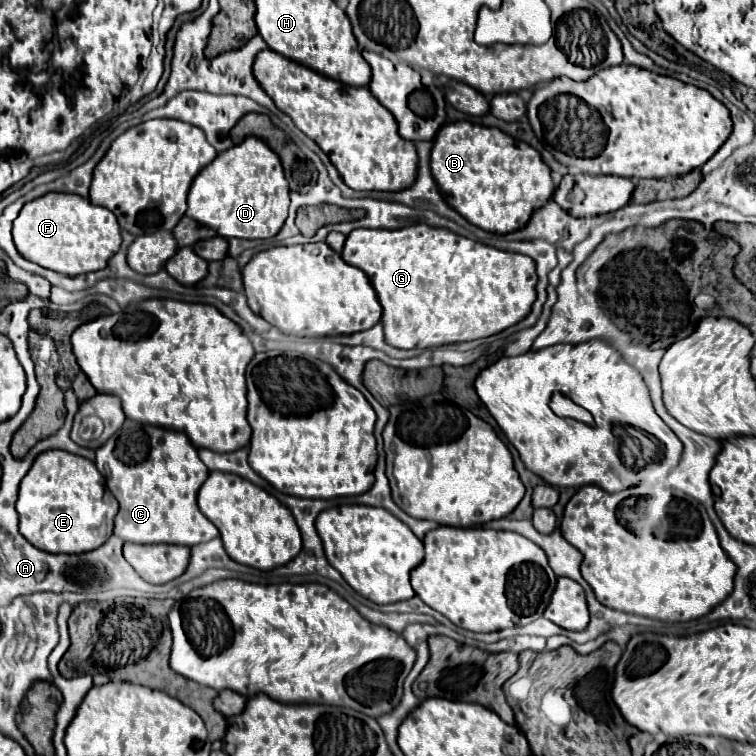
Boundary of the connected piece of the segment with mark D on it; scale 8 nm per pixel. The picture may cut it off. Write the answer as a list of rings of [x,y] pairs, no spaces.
[[[247,137],[241,145],[235,145],[215,157],[211,165],[207,165],[193,181],[193,187],[189,189],[187,205],[189,209],[186,215],[191,219],[211,227],[217,231],[217,235],[231,239],[269,239],[279,233],[287,219],[287,209],[290,205],[290,189],[287,179],[283,175],[283,167],[279,157],[257,137]]]

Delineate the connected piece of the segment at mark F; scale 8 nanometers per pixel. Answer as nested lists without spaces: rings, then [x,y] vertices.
[[[47,193],[39,199],[33,199],[23,205],[19,217],[13,221],[13,241],[17,251],[47,269],[53,269],[57,273],[75,277],[83,273],[91,273],[107,267],[107,261],[119,251],[121,247],[121,227],[113,213],[109,209],[93,205],[89,199],[79,195],[67,195],[67,193]]]

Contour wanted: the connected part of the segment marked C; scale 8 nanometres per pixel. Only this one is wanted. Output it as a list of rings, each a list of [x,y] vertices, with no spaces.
[[[127,419],[95,453],[95,465],[105,477],[105,485],[119,501],[113,533],[123,541],[191,547],[219,535],[217,527],[197,507],[197,489],[209,471],[187,435]]]

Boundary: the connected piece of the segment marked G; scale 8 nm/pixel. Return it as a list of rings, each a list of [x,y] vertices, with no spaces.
[[[425,223],[395,231],[353,229],[347,235],[341,257],[345,259],[345,263],[365,271],[371,279],[383,307],[381,323],[387,343],[399,349],[439,347],[495,335],[521,321],[531,311],[531,305],[535,301],[537,273],[535,261],[531,261],[531,257],[501,251],[467,237],[459,237],[449,229],[429,227]]]

